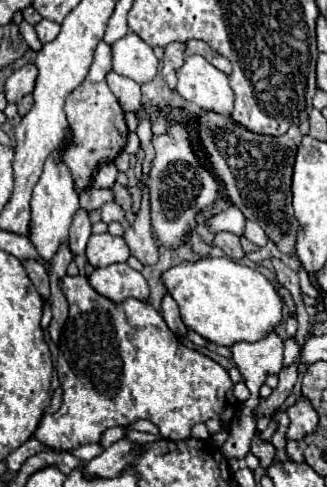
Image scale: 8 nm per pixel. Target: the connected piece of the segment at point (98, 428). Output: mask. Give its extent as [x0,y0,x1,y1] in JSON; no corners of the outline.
[35,276,239,450]

